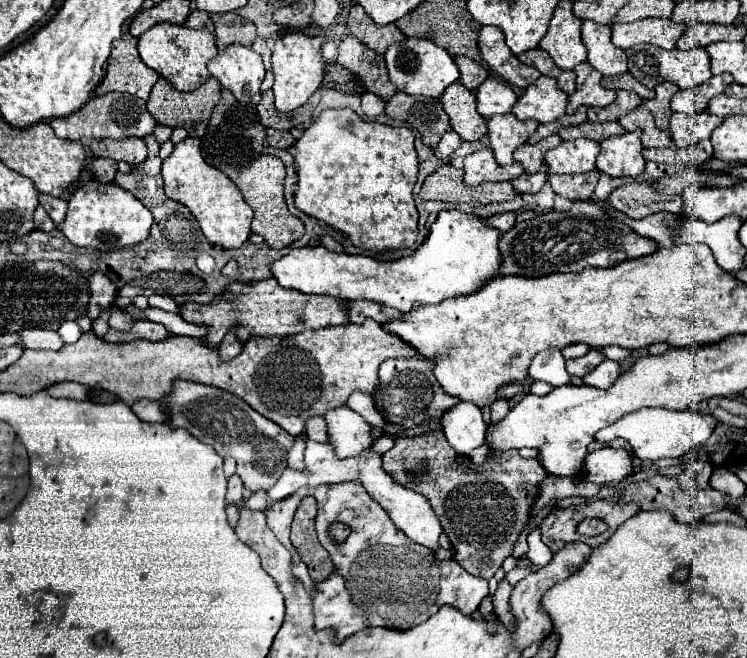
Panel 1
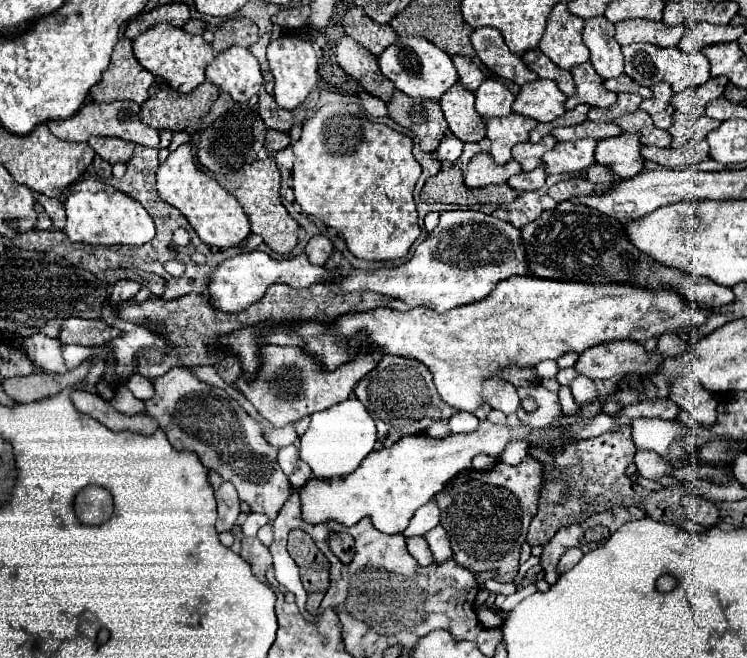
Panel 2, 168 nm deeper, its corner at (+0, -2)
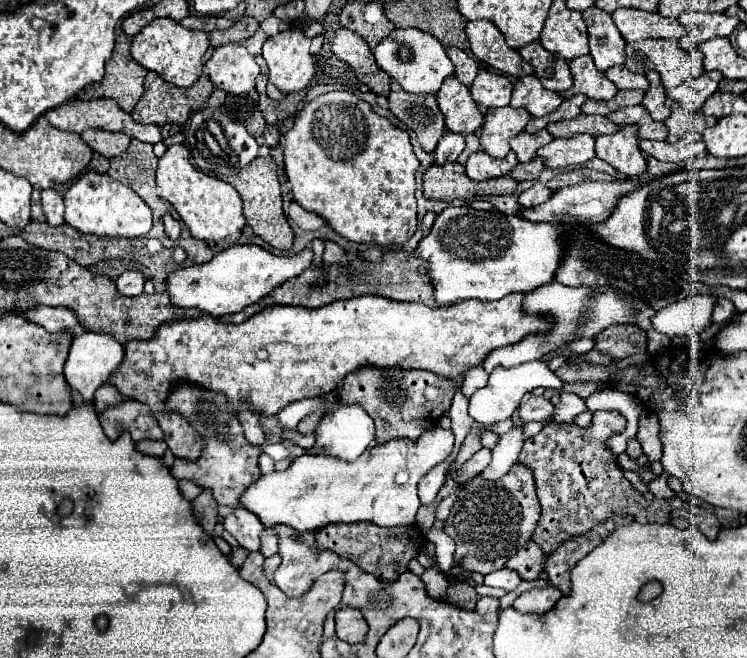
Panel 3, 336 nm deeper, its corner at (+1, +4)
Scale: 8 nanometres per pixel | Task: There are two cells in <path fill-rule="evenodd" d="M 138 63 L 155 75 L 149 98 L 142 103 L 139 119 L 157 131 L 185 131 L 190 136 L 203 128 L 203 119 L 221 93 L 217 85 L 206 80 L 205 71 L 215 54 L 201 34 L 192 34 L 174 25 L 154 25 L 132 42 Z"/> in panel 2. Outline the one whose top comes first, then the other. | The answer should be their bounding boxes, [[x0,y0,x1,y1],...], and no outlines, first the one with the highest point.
[[132,25,215,93],[139,76,221,136]]

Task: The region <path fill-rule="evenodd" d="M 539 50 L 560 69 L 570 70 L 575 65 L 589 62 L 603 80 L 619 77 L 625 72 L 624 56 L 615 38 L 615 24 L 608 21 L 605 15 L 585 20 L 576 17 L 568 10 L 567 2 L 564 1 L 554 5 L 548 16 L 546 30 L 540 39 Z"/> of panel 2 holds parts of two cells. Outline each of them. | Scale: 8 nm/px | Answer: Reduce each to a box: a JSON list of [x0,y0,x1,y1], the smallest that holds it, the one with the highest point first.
[[539,1,590,70],[583,15,625,80]]

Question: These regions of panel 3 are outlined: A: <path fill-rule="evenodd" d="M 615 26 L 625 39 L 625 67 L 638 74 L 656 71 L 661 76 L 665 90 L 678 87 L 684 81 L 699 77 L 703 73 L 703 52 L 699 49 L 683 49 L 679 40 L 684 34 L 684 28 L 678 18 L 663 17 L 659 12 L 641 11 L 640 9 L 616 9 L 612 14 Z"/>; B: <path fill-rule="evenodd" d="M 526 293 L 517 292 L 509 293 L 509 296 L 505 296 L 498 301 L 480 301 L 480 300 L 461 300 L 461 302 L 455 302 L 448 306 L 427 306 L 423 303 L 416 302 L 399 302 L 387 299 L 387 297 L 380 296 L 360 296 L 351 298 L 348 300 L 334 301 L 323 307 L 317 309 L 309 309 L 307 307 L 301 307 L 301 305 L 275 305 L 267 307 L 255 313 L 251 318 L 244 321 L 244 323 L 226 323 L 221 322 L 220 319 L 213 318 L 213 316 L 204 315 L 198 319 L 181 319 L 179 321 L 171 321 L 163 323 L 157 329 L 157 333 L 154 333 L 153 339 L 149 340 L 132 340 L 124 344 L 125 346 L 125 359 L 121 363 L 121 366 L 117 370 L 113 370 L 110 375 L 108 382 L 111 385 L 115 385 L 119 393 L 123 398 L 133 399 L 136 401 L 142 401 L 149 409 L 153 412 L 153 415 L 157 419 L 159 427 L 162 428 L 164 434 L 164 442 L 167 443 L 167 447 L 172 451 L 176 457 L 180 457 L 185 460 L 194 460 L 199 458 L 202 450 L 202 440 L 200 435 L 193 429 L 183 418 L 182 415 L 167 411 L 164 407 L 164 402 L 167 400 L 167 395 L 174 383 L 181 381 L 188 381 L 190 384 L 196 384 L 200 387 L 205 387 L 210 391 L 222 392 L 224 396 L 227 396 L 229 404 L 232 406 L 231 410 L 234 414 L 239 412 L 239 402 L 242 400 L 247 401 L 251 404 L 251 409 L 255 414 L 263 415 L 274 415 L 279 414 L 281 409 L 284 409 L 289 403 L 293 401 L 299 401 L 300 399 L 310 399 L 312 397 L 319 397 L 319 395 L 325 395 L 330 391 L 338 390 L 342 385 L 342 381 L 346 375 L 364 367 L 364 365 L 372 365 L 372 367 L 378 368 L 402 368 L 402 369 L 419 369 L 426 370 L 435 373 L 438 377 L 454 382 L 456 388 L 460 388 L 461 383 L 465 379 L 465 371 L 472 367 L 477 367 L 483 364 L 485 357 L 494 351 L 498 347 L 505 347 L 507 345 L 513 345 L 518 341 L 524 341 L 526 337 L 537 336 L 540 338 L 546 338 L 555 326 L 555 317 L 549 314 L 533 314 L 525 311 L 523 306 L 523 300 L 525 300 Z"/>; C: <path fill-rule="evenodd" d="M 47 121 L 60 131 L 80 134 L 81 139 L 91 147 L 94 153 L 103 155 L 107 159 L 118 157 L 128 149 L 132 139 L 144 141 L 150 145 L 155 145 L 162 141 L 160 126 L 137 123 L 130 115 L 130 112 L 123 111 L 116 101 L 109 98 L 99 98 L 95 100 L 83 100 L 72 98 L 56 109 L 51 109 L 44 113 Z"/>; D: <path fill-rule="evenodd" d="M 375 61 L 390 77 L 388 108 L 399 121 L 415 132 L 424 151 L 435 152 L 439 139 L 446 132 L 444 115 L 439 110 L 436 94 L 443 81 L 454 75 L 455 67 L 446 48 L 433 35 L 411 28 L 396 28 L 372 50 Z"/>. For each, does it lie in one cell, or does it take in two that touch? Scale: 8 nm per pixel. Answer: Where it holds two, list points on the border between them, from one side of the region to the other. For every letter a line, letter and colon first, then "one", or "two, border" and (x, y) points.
A: two, border (677, 40), (675, 38), (649, 37), (626, 43)
B: one
C: two, border (80, 134), (87, 128), (92, 127), (125, 132), (132, 138)
D: two, border (390, 80), (395, 80), (409, 92), (435, 94)

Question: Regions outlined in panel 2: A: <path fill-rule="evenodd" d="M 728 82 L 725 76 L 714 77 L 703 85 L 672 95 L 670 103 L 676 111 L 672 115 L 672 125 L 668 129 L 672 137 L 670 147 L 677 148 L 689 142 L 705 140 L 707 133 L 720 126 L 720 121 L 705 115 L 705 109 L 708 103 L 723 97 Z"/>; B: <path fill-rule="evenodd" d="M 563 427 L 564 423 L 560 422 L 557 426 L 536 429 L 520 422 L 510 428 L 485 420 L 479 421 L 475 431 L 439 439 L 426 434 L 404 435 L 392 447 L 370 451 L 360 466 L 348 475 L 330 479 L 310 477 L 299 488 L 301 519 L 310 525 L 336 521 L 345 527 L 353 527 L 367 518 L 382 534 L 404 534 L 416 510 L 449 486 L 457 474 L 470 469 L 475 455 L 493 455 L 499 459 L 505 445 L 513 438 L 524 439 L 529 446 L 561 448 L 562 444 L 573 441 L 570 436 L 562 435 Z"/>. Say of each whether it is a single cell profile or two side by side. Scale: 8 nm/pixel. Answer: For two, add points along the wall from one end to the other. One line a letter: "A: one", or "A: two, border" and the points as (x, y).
A: two, border (676, 111), (685, 112), (694, 117), (704, 114)
B: one

